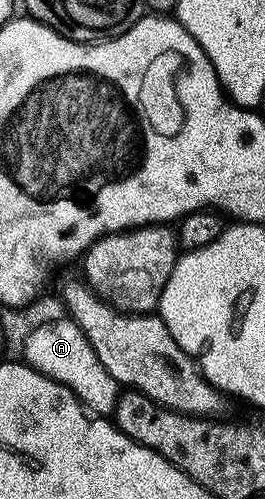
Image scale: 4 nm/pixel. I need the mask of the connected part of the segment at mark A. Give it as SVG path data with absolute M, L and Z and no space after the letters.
M64 318L37 325L23 340L22 359L33 370L45 374L53 382L61 382L61 386L68 388L88 413L104 418L114 413L121 395L120 385L115 383L113 374L101 366L101 358L97 358L93 346L89 346L89 338L85 338L74 320Z

